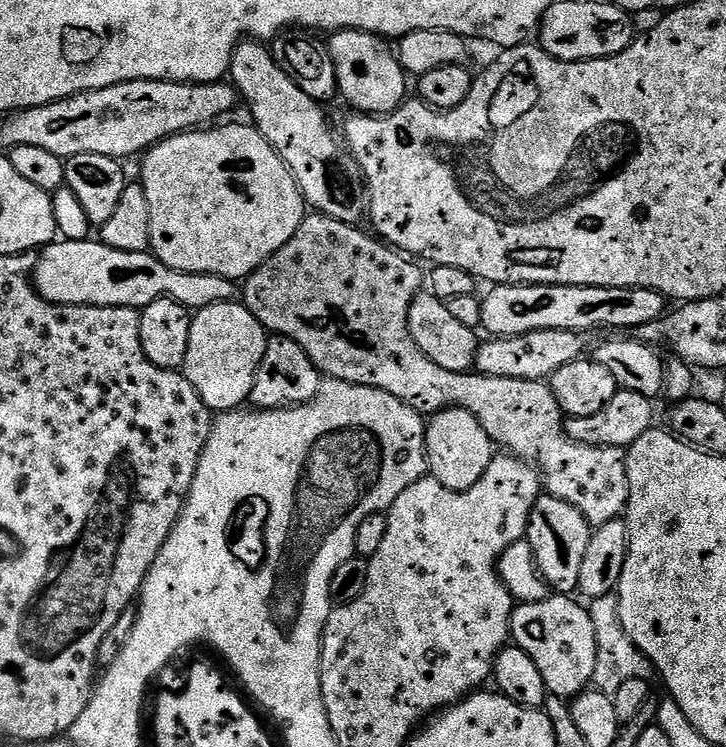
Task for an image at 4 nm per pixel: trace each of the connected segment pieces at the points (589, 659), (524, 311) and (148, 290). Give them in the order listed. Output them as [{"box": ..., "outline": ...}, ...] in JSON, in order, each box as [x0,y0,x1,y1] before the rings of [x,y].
[{"box":[511,594,598,698],"outline":[[[552,594],[542,602],[517,603],[512,610],[511,639],[515,647],[526,650],[534,658],[534,666],[542,673],[549,693],[575,698],[593,683],[598,662],[594,622],[589,609],[568,594]]]},{"box":[482,284,666,338],"outline":[[[501,284],[491,289],[492,293],[482,300],[482,328],[483,331],[488,331],[489,337],[495,338],[498,336],[525,336],[534,331],[540,330],[570,330],[571,332],[583,332],[585,334],[592,334],[595,328],[629,328],[635,330],[646,326],[650,322],[660,319],[665,315],[666,298],[660,292],[654,290],[646,290],[645,288],[591,288],[590,286],[566,286],[565,284]]]},{"box":[36,239,238,310],"outline":[[[99,239],[63,240],[47,244],[36,256],[36,291],[52,304],[81,304],[95,308],[142,310],[155,300],[173,300],[189,310],[227,304],[238,296],[238,284],[218,274],[183,272],[166,267],[151,251],[127,252],[101,244]]]}]

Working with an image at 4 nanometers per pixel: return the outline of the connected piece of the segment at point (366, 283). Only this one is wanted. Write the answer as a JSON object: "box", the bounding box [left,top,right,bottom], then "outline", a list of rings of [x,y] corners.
{"box":[243,215,630,526],"outline":[[[305,215],[294,238],[290,238],[282,250],[275,252],[243,281],[244,307],[254,314],[254,318],[258,318],[260,325],[269,333],[298,342],[298,346],[306,350],[310,362],[314,362],[325,377],[394,394],[394,398],[425,418],[431,418],[447,408],[466,410],[478,418],[493,445],[500,447],[501,444],[505,453],[517,456],[519,460],[534,462],[542,473],[542,484],[547,495],[570,502],[570,506],[577,508],[593,526],[621,519],[628,507],[630,494],[630,482],[626,478],[627,451],[622,448],[599,448],[571,440],[566,417],[545,381],[494,378],[471,371],[451,372],[442,370],[438,362],[430,362],[430,358],[418,350],[418,342],[414,342],[410,334],[408,321],[410,306],[426,280],[422,268],[420,272],[421,265],[381,242],[375,235],[367,236],[360,230],[355,224],[338,222],[329,216]]]}

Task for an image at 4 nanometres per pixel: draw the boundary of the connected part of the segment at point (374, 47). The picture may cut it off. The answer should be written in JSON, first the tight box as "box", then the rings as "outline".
{"box":[327,28,410,116],"outline":[[[348,28],[345,32],[334,32],[327,37],[328,53],[334,58],[336,87],[339,95],[344,95],[346,103],[360,114],[386,116],[398,110],[409,99],[410,77],[399,59],[383,48],[381,37],[373,32],[359,32]]]}

